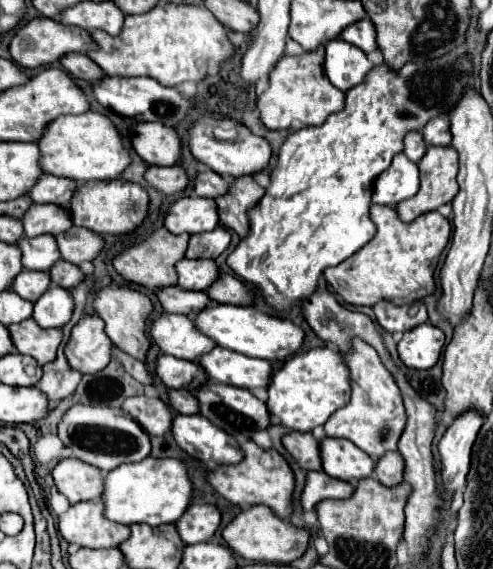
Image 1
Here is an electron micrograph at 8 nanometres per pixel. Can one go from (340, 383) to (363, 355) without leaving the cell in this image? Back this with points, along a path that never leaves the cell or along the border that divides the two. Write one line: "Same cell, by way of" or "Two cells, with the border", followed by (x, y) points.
Two cells, with the border (324, 426), (328, 418), (336, 410), (346, 406), (351, 398), (350, 369), (344, 355)

